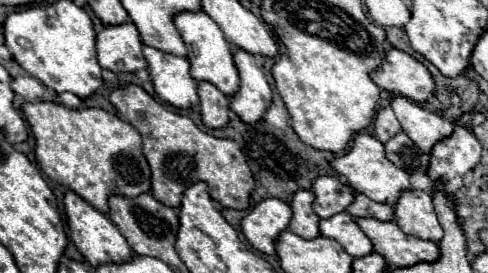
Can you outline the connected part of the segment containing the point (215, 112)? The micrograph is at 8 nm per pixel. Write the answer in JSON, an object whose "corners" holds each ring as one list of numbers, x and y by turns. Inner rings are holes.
{"corners":[[208,82,198,84,200,108,202,108,202,122,208,128,224,128,230,120,230,100]]}

